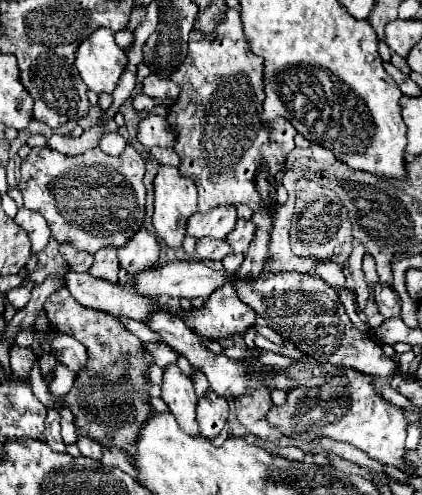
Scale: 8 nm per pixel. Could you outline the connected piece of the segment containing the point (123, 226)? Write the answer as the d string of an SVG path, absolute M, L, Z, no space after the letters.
M127 145L125 151L117 157L105 155L99 147L85 151L75 157L61 155L49 147L33 149L27 159L21 163L21 181L19 189L23 193L23 201L27 209L35 209L41 213L51 229L51 237L59 243L69 243L75 249L95 253L107 245L125 245L127 239L143 227L143 213L145 213L145 161L143 157Z

